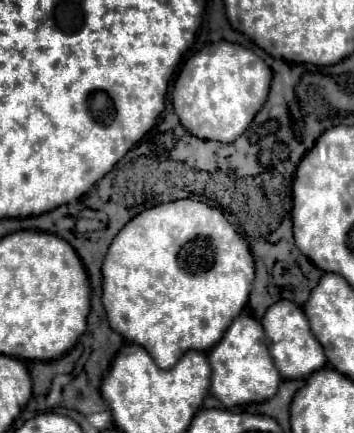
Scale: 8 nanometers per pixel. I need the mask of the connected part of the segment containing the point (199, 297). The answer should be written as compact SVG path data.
M179 199L139 213L113 239L103 261L103 305L117 333L147 349L161 369L171 369L187 351L209 353L221 341L231 321L245 309L253 279L249 247L223 213L195 199Z

